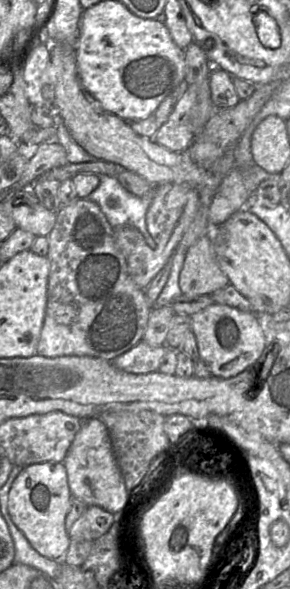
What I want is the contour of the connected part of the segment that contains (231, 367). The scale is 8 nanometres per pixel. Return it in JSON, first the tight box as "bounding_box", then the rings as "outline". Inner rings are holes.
{"bounding_box":[191,304,266,379],"outline":[[[213,304],[191,317],[199,358],[214,377],[229,379],[253,365],[266,347],[266,338],[254,313],[246,313],[226,305]]]}

